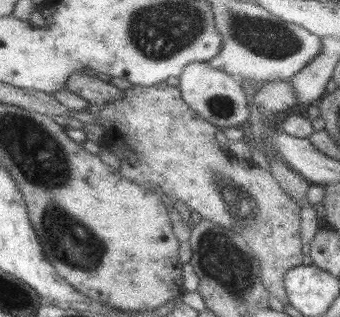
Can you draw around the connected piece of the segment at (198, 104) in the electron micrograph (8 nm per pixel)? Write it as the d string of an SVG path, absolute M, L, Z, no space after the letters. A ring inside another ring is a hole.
M192 62L179 76L181 97L202 118L212 122L218 128L238 128L246 126L250 118L249 102L238 77L226 74L218 68L212 68L208 62Z

